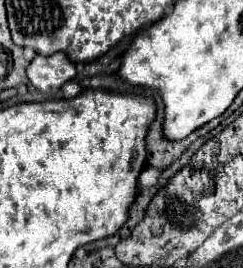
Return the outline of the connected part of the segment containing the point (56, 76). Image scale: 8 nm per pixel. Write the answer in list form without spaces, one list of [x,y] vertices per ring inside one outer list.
[[[63,52],[51,56],[37,54],[27,66],[27,78],[39,92],[57,94],[65,82],[75,78],[75,66]]]

